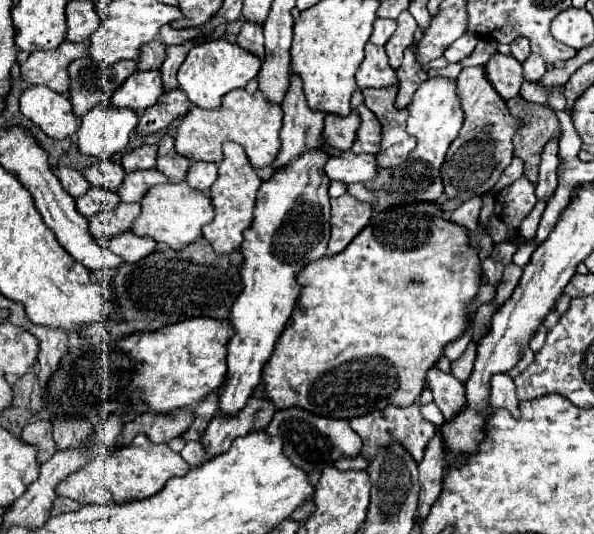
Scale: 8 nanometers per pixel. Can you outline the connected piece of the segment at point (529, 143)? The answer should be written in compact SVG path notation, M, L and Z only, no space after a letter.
M521 97L509 99L507 109L521 121L521 129L517 129L517 137L513 137L513 147L515 155L525 161L525 177L535 183L543 145L561 133L559 119L551 109L527 103Z

